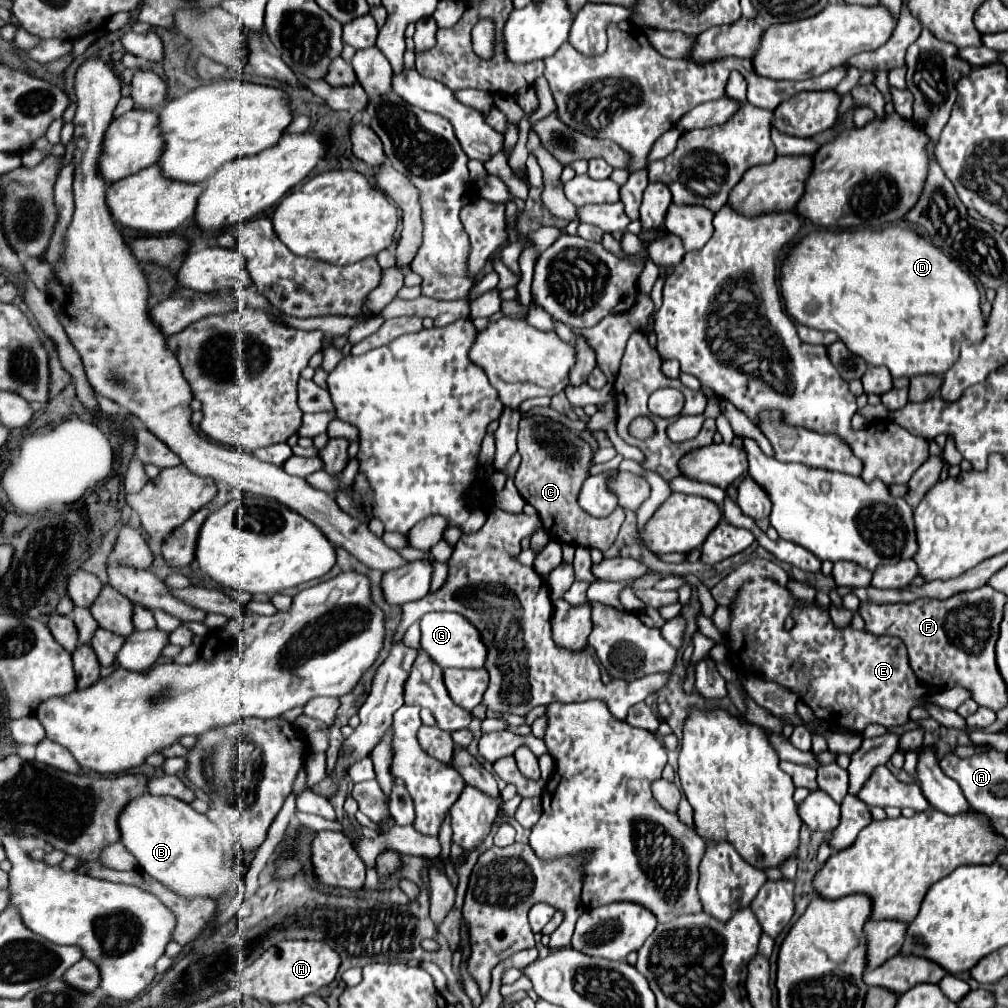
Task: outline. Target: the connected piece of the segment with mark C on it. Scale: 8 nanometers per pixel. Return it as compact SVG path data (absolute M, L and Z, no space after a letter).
M531 416L521 420L517 444L521 454L521 466L515 474L515 486L525 498L525 502L529 502L539 512L549 538L559 538L561 542L569 542L573 546L581 544L607 550L617 538L619 526L625 520L625 512L617 508L609 518L593 518L585 514L585 510L581 510L581 506L577 504L579 490L591 466L593 448L573 430L543 416Z

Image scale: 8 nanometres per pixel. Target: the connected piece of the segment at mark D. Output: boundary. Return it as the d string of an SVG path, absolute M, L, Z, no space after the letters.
M896 223L889 224L881 230L870 229L870 227L859 226L857 228L848 228L839 231L829 229L819 229L811 234L807 234L799 244L791 248L787 258L781 264L781 294L785 298L785 308L787 312L801 324L817 330L831 330L839 336L853 354L861 354L869 364L875 366L887 366L893 374L893 378L899 376L921 376L921 374L945 374L955 358L959 356L959 346L961 344L975 344L979 342L987 328L985 328L985 318L979 308L979 290L975 286L975 280L964 268L961 268L957 262L947 258L941 250L937 250L929 240L919 236L912 229L902 228Z

